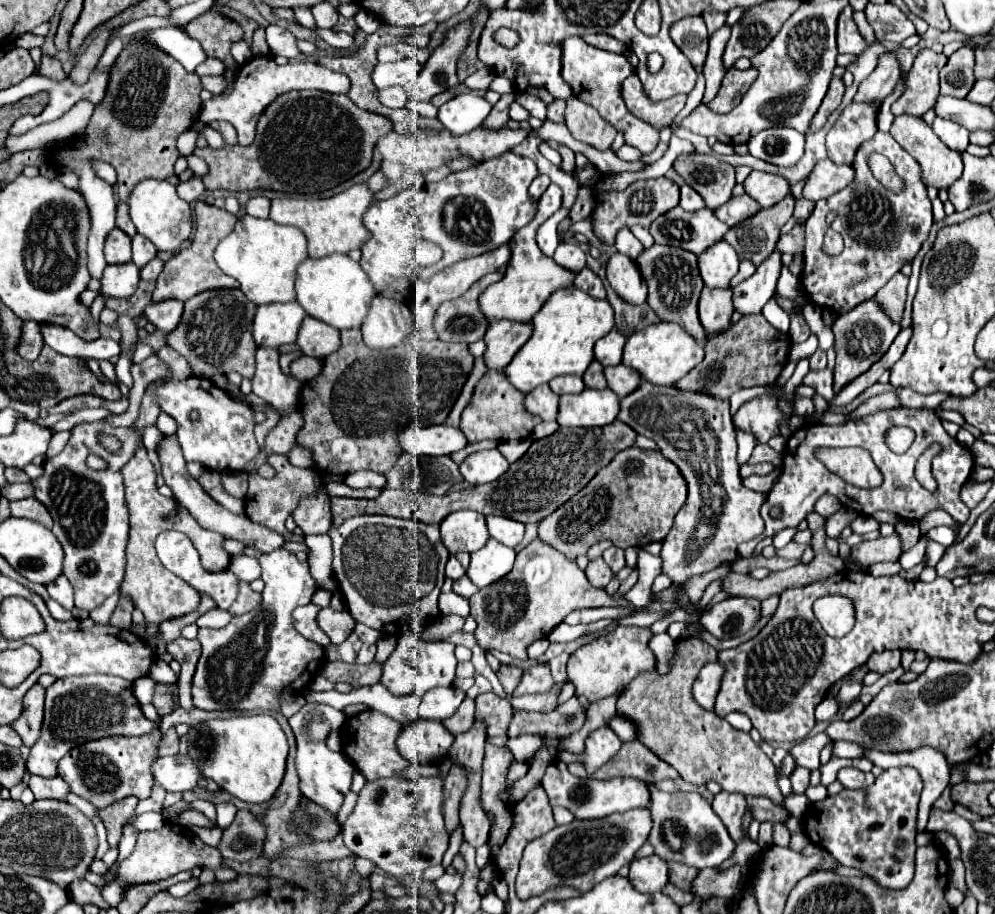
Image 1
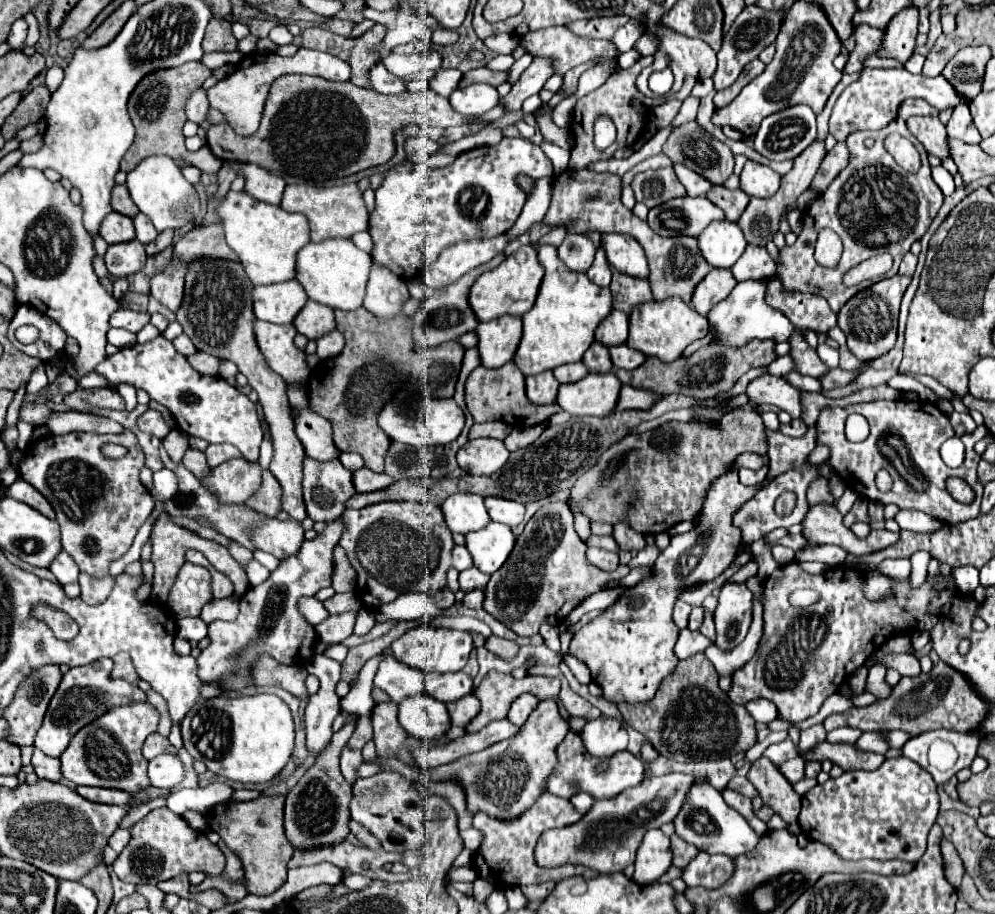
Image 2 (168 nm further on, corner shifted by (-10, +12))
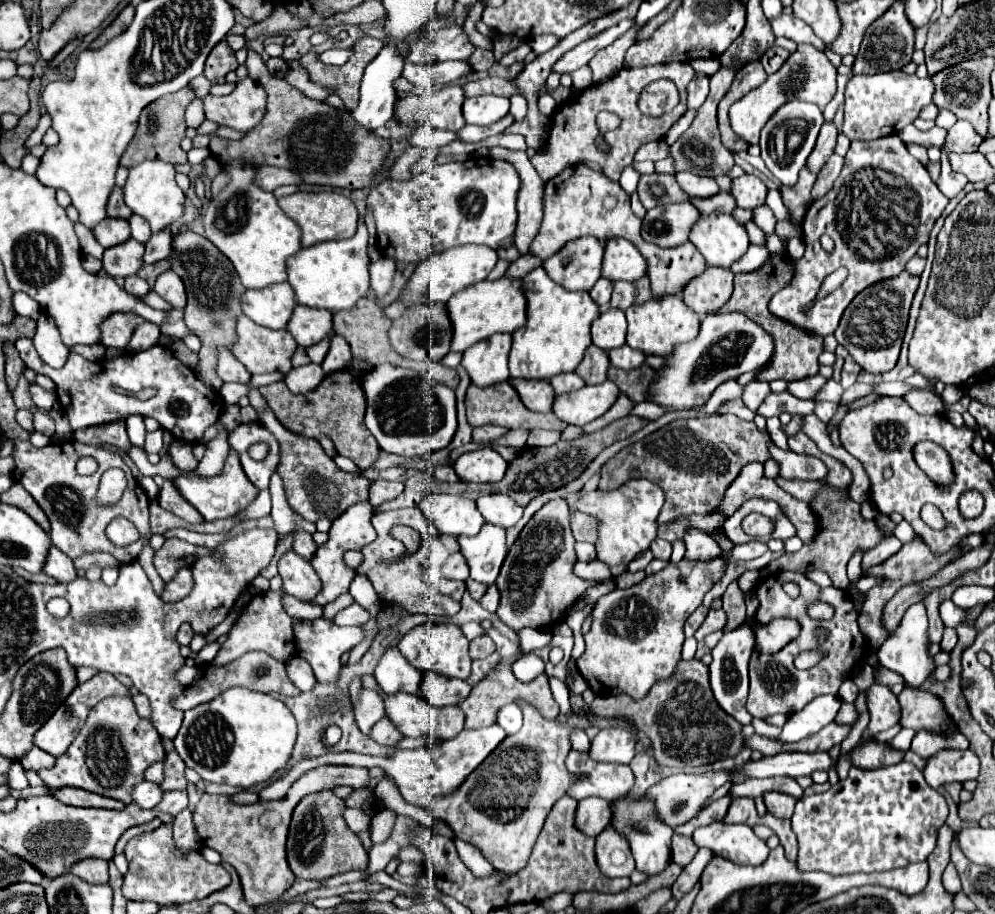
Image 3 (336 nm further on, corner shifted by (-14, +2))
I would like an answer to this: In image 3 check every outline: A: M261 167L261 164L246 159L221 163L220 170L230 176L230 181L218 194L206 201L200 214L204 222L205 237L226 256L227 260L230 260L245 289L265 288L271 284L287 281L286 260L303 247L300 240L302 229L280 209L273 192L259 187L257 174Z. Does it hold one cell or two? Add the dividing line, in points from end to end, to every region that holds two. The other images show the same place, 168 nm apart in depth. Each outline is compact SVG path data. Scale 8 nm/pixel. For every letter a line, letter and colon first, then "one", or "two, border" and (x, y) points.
A: one

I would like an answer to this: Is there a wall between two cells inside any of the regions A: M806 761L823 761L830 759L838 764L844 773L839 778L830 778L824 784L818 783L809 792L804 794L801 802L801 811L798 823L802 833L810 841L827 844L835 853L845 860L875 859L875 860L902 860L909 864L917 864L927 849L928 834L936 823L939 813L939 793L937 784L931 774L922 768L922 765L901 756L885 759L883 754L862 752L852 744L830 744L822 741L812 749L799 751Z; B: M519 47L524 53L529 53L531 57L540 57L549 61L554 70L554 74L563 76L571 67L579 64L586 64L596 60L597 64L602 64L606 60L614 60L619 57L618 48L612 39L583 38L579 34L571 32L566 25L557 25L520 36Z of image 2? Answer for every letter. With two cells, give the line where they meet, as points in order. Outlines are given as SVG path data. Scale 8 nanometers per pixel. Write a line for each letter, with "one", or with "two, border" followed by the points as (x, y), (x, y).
A: two, border (884, 758), (881, 764), (874, 769), (849, 769), (844, 771)
B: one

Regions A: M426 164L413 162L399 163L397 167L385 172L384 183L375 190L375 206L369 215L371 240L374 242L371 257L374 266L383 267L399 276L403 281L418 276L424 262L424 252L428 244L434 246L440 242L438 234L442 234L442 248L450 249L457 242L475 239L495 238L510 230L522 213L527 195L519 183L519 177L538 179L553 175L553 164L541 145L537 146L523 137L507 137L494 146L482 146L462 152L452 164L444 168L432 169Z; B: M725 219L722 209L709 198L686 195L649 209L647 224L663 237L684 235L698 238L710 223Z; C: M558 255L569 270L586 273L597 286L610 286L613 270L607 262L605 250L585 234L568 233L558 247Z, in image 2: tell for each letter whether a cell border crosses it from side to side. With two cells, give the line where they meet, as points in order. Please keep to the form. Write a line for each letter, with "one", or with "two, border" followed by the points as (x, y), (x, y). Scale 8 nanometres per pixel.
A: one
B: one
C: two, border (598, 244), (592, 262), (586, 272)

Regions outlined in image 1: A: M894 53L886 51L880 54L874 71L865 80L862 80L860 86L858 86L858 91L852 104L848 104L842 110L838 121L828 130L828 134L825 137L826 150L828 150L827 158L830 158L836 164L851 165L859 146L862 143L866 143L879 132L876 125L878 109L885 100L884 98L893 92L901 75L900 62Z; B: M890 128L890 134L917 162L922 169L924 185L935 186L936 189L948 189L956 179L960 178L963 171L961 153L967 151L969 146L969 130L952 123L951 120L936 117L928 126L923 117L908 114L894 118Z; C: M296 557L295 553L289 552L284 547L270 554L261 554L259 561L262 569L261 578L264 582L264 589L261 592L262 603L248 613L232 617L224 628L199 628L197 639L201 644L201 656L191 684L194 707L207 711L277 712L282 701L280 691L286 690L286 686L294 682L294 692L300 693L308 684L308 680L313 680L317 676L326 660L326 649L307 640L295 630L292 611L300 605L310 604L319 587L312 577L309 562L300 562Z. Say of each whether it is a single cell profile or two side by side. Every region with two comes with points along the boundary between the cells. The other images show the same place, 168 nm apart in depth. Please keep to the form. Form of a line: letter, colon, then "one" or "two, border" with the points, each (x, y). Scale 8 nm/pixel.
A: two, border (854, 101), (875, 100), (880, 103)
B: two, border (931, 126), (931, 129), (946, 145), (951, 149), (961, 152)
C: one

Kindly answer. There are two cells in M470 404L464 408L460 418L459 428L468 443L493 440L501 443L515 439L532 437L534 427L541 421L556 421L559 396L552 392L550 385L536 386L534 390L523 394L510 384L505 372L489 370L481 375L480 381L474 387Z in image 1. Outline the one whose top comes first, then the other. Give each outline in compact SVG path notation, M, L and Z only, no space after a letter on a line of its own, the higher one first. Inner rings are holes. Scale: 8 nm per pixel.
M489 370L481 375L480 381L474 387L470 404L464 408L460 418L459 428L468 443L493 440L501 443L515 439L532 437L534 427L541 422L539 416L533 416L524 407L523 392L510 384L505 372Z
M550 385L536 386L524 396L524 407L533 416L539 416L541 421L556 421L558 414L559 396L552 392Z

